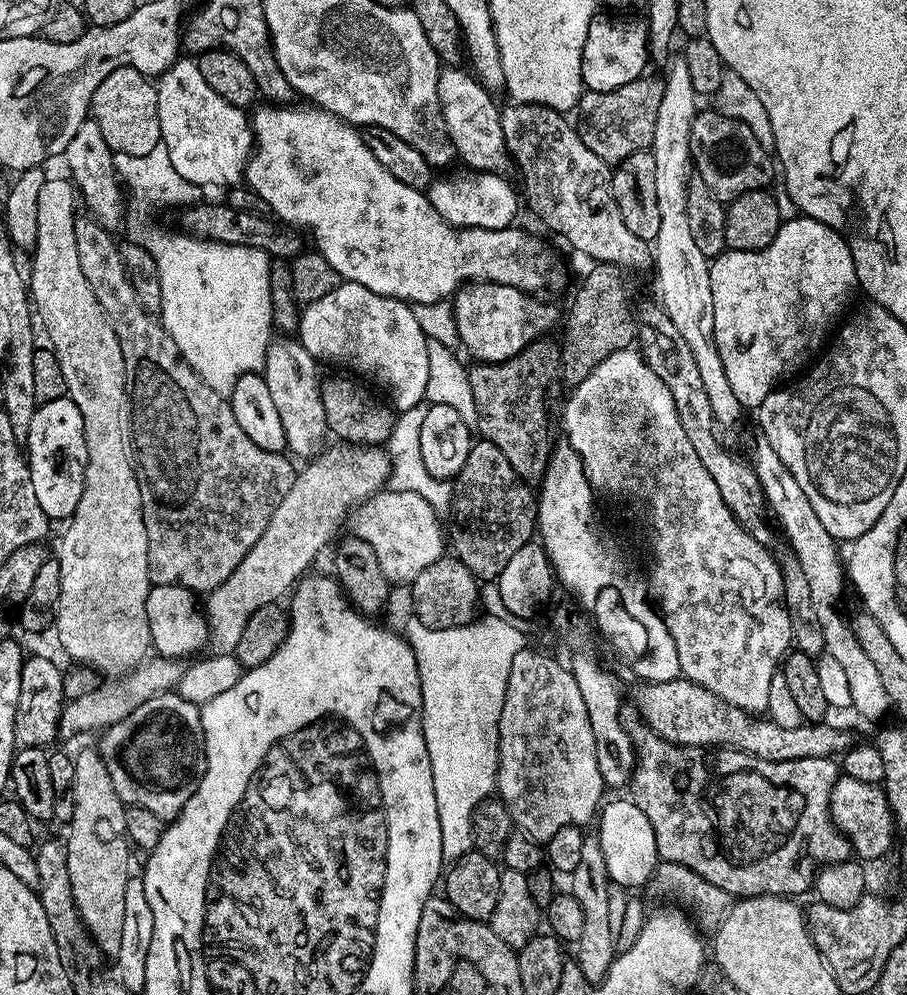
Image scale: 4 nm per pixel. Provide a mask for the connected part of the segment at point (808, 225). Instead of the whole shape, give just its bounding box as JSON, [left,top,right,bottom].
[710,214,858,397]

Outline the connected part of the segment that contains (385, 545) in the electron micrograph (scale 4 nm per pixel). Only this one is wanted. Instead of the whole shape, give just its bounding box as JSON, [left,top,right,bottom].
[354,490,446,586]

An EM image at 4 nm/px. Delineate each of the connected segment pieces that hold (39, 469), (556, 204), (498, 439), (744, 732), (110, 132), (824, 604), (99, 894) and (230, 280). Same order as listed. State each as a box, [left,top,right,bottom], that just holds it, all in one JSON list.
[[26,396,88,521],[500,102,654,274],[468,338,560,485],[630,678,850,762],[90,68,160,156],[750,434,890,720],[68,747,130,958],[138,228,274,394]]

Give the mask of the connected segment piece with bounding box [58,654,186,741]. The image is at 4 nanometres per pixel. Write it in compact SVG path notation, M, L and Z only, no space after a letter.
M156 654L145 659L143 664L138 665L115 682L97 683L96 688L90 690L90 694L82 694L81 697L65 703L59 718L58 738L61 741L70 740L82 732L90 731L91 728L104 730L109 726L127 721L135 713L136 708L142 706L150 698L163 692L173 691L179 685L185 669L185 665L179 659Z

